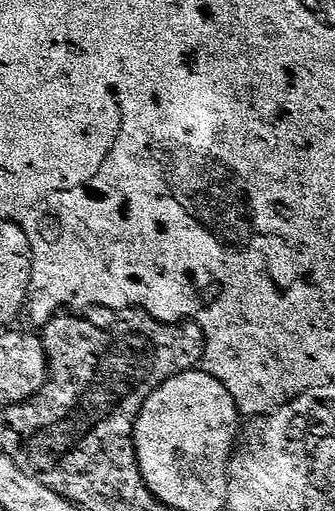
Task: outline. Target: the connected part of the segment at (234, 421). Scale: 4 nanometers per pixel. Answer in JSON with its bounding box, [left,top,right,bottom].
[138,369,241,457]

